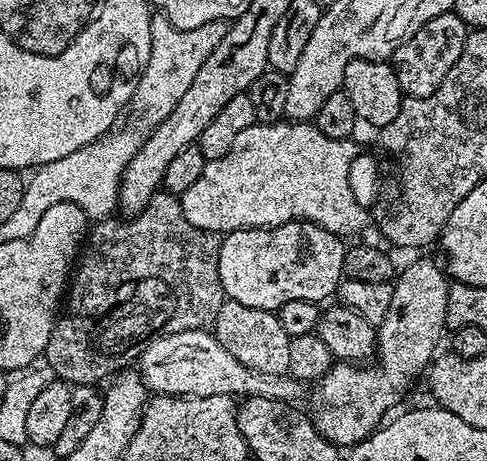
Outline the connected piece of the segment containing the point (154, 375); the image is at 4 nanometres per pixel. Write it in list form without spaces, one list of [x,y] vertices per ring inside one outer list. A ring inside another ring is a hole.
[[[178,331],[157,336],[144,348],[138,373],[145,386],[153,394],[162,397],[190,398],[218,397],[270,397],[274,401],[295,404],[296,399],[306,395],[305,384],[291,375],[271,375],[246,369],[242,361],[236,360],[227,349],[216,340],[215,334],[208,331]]]

